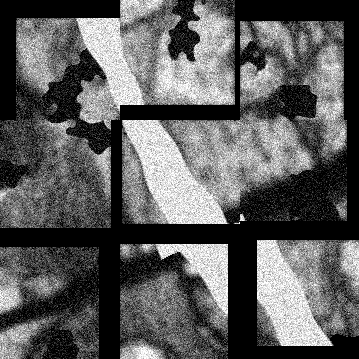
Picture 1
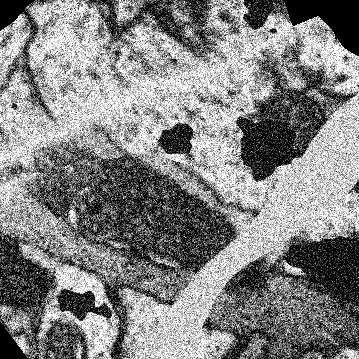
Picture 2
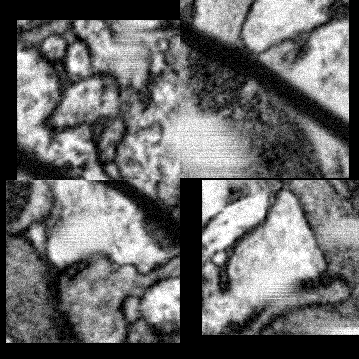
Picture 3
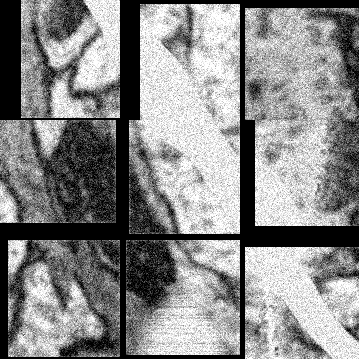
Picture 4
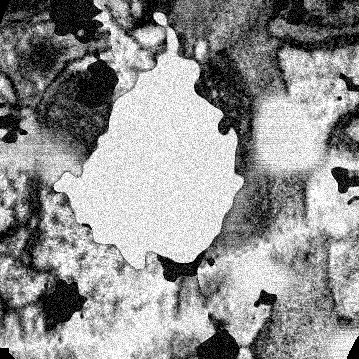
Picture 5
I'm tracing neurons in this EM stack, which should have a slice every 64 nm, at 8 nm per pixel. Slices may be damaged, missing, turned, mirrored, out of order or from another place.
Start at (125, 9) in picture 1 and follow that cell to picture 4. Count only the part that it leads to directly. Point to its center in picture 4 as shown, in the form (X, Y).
(106, 60)

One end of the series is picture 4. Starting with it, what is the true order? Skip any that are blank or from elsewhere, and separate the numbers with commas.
4, 5, 2, 3, 1

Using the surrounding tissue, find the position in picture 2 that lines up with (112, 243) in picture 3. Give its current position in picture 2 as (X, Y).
(352, 228)

